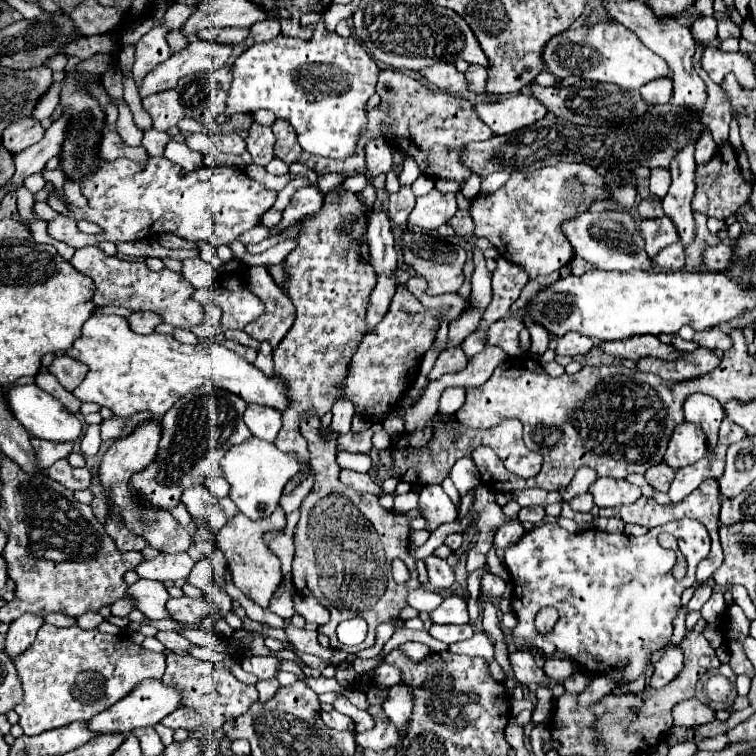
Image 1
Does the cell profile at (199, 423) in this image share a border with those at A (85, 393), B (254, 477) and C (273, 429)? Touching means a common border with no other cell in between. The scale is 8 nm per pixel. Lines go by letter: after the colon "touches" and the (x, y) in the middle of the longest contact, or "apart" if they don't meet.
A: touches (172, 405)
B: touches (227, 451)
C: touches (244, 421)

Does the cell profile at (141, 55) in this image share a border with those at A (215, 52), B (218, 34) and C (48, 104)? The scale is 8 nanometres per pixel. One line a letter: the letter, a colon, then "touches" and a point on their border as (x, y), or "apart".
A: touches (153, 69)
B: apart
C: apart

